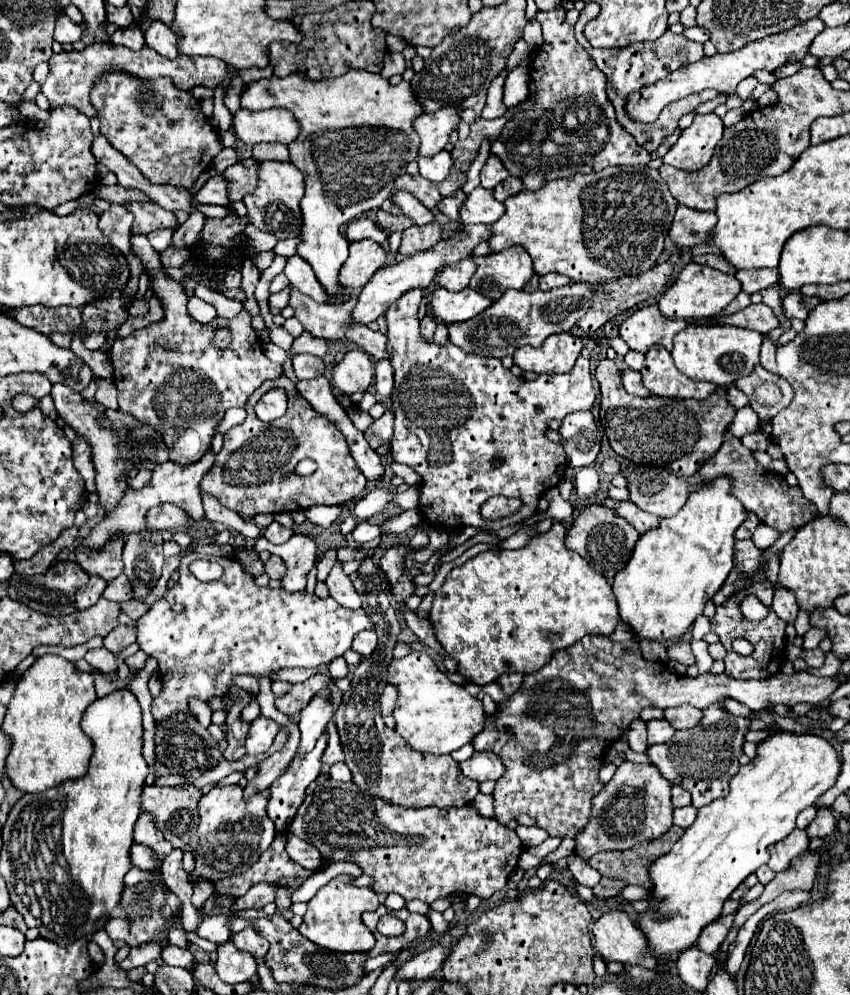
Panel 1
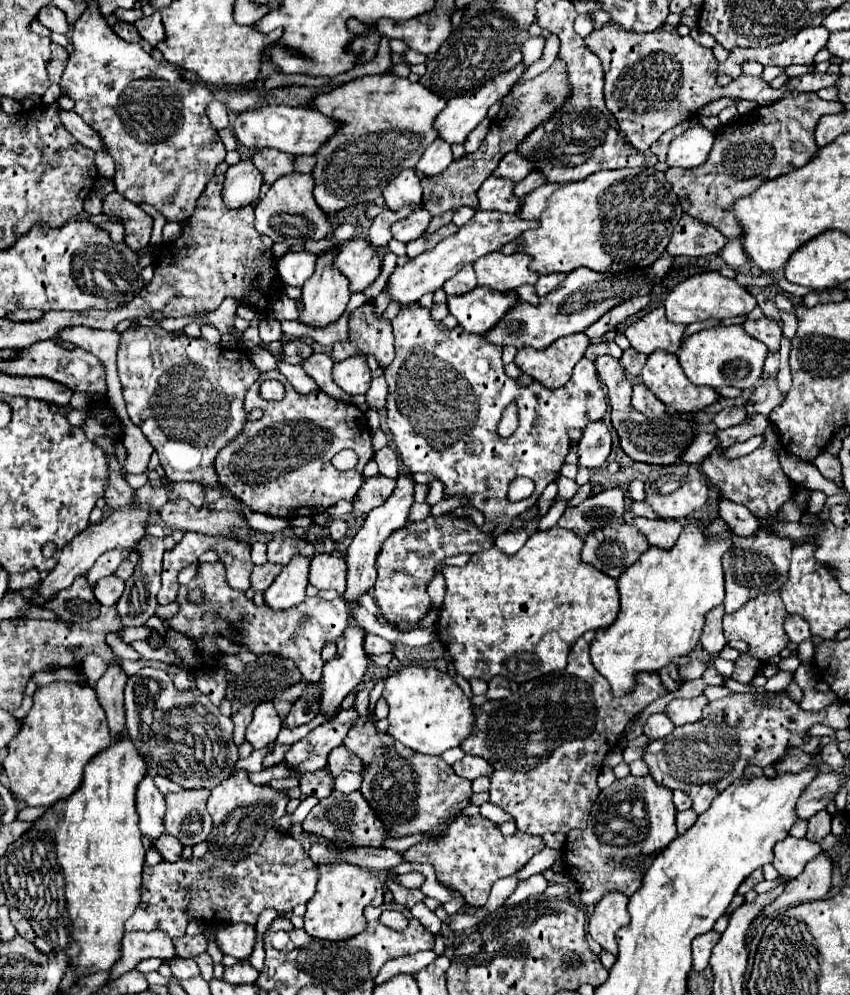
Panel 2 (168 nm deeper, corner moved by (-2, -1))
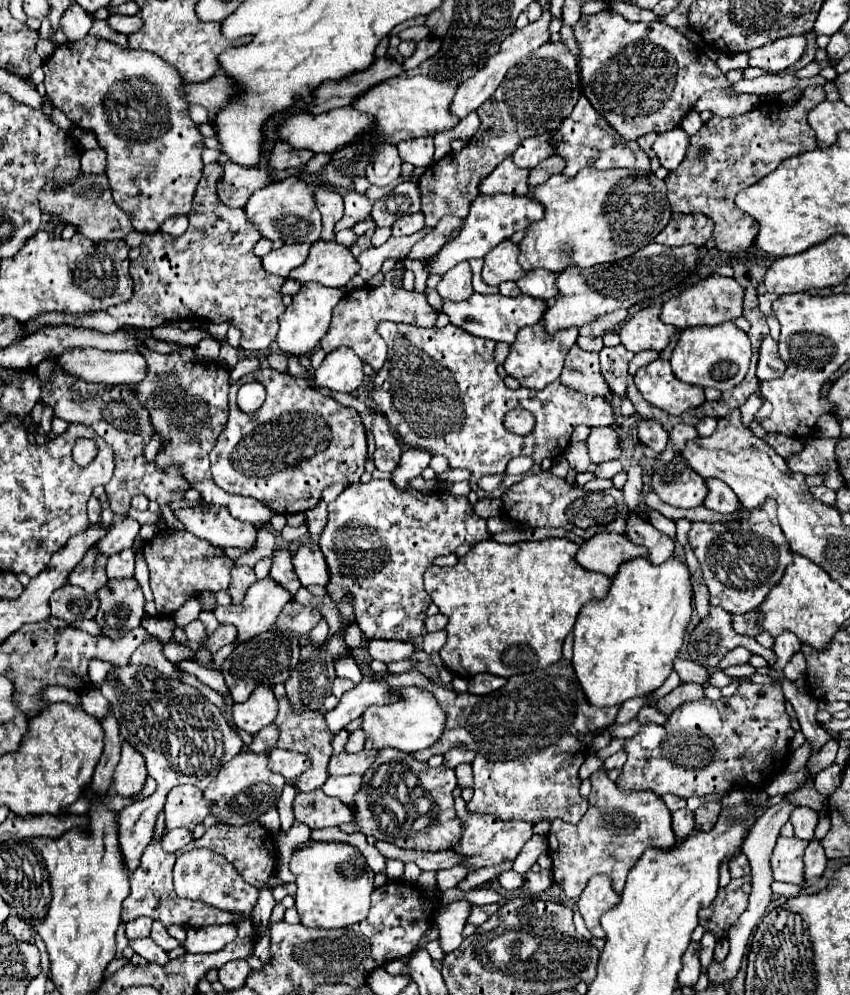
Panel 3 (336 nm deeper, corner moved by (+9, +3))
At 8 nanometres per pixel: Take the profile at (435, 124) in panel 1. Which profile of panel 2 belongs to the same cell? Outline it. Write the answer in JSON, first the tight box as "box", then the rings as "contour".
{"box":[436,64,528,144],"contour":[[[518,64],[514,70],[508,70],[508,72],[504,72],[504,74],[498,74],[494,80],[488,80],[488,82],[486,82],[484,86],[480,86],[476,92],[452,98],[452,100],[448,102],[448,106],[446,106],[446,108],[438,114],[438,118],[436,118],[436,130],[438,130],[440,138],[444,138],[448,144],[464,144],[466,136],[480,124],[480,120],[486,118],[488,108],[490,108],[494,102],[502,100],[502,98],[512,90],[512,86],[520,80],[520,76],[526,72],[526,68],[528,68],[526,64]]]}

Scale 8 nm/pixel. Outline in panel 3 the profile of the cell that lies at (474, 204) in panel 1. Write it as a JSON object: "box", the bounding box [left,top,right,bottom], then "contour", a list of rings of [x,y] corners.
{"box":[479,158,529,194],"contour":[[[505,158],[487,178],[481,180],[479,184],[479,192],[481,194],[527,194],[529,186],[527,186],[527,176],[529,170],[517,168],[513,166],[513,162],[509,158]]]}

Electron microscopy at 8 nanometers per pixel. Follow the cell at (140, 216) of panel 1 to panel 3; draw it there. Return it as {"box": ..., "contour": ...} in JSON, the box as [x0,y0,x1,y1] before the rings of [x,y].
{"box":[39,174,133,242],"contour":[[[79,174],[77,182],[55,192],[53,190],[53,182],[49,186],[45,186],[39,194],[39,204],[41,210],[53,216],[59,216],[61,222],[67,224],[75,224],[77,230],[93,240],[93,242],[101,242],[101,240],[123,240],[129,232],[133,232],[133,226],[129,222],[129,216],[113,202],[111,196],[111,188],[105,180],[105,174],[91,174],[91,176],[83,176]]]}

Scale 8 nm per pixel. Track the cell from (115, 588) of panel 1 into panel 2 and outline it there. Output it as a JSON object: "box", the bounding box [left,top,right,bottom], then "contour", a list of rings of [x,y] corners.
{"box":[94,576,124,606],"contour":[[[108,576],[108,578],[100,578],[94,584],[94,594],[96,600],[104,606],[114,606],[116,598],[120,598],[120,592],[124,592],[124,582],[118,576]]]}

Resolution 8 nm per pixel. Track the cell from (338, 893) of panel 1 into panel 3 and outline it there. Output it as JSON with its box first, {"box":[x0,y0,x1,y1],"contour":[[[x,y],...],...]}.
{"box":[289,842,375,930],"contour":[[[309,842],[293,854],[289,868],[297,878],[295,908],[303,926],[325,930],[345,928],[367,916],[369,896],[375,890],[375,874],[355,846],[337,842]]]}

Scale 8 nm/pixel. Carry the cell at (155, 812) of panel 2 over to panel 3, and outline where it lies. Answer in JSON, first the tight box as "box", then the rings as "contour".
{"box":[113,742,147,800],"contour":[[[123,742],[121,760],[113,774],[113,784],[115,784],[117,796],[137,800],[145,786],[145,780],[147,780],[145,760],[141,758],[141,754],[137,750],[133,750],[127,742]]]}

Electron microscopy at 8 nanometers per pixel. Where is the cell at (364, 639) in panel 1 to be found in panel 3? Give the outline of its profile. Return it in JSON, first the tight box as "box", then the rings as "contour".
{"box":[367,640,415,664],"contour":[[[367,640],[367,654],[373,660],[381,660],[385,664],[393,660],[411,658],[415,646],[411,642],[397,642],[397,640]]]}

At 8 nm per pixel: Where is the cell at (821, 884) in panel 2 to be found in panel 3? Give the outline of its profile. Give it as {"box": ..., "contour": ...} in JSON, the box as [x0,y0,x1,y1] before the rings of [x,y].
{"box":[805,840,827,880],"contour":[[[811,840],[807,850],[805,850],[805,880],[811,880],[811,878],[819,878],[827,866],[827,858],[825,858],[825,852],[823,852],[823,846],[819,840]]]}

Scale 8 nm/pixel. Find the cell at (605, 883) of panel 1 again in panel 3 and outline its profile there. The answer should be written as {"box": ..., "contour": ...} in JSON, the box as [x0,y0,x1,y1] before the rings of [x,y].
{"box":[547,770,675,900],"contour":[[[603,770],[591,774],[591,784],[589,810],[581,822],[573,826],[561,820],[553,820],[547,834],[547,854],[553,860],[555,882],[571,900],[581,896],[585,882],[595,874],[611,876],[615,892],[623,892],[627,874],[641,858],[645,848],[669,848],[675,842],[675,834],[671,830],[671,812],[661,802],[659,794],[653,794],[651,790],[625,794],[615,782],[607,778]]]}

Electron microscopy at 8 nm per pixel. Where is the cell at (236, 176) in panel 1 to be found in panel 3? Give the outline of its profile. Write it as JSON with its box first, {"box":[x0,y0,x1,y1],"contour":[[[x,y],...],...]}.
{"box":[269,142,313,170],"contour":[[[277,142],[271,146],[269,150],[269,170],[287,170],[287,168],[299,168],[305,162],[309,162],[309,158],[313,156],[313,152],[309,150],[295,150],[291,146],[287,146],[285,142]]]}

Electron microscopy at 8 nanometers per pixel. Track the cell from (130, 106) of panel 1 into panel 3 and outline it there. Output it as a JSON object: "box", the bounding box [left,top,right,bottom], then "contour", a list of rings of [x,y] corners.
{"box":[43,34,205,232],"contour":[[[87,34],[81,40],[61,44],[49,56],[49,60],[43,62],[43,72],[45,90],[53,106],[81,130],[93,132],[99,148],[107,152],[105,174],[109,178],[113,200],[129,214],[137,232],[157,232],[167,218],[187,214],[191,210],[193,194],[197,182],[201,180],[201,154],[205,144],[199,126],[189,116],[189,102],[185,102],[183,82],[177,78],[173,66],[157,58],[157,54],[113,46],[113,42],[105,42],[105,38],[93,38]]]}

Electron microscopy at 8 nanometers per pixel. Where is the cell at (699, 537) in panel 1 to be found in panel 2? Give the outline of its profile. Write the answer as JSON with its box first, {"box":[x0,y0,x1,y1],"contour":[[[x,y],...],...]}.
{"box":[590,522,730,698],"contour":[[[690,522],[668,554],[652,546],[624,570],[618,582],[618,618],[612,626],[598,630],[590,642],[592,664],[610,682],[616,698],[636,688],[636,676],[640,672],[658,672],[674,658],[688,656],[696,648],[708,610],[724,602],[720,558],[730,546],[730,540],[708,538],[704,526]]]}

